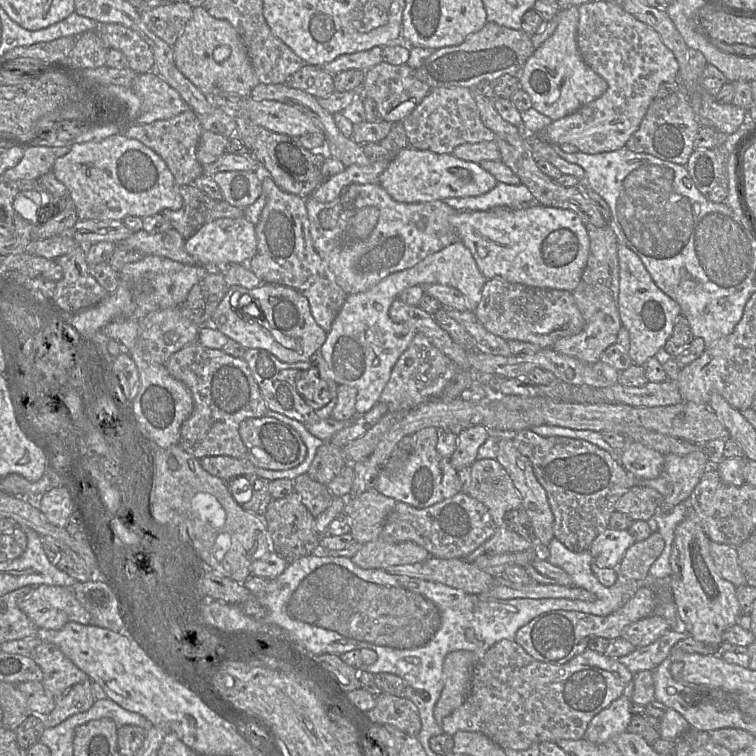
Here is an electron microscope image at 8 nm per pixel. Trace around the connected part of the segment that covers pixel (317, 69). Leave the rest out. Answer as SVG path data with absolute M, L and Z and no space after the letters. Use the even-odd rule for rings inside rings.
M304 63L286 80L285 84L320 99L335 91L333 79L334 76L325 71L322 66Z

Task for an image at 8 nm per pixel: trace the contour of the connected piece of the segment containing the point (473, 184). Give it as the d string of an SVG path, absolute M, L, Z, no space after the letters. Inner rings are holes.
M407 147L390 161L379 176L378 183L397 202L419 203L480 196L492 190L498 181L478 163L461 160L452 154Z

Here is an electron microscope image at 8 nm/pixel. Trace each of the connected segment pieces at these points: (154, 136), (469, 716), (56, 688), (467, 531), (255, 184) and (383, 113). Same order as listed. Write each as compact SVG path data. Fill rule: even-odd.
M192 109L169 119L148 124L131 124L120 129L124 136L136 139L154 150L166 163L178 186L191 184L203 175L202 165L196 158L196 148L202 131L200 117Z
M501 640L490 647L482 657L476 658L476 663L472 671L470 693L460 707L444 717L442 720L442 731L450 736L453 736L458 731L481 732L503 749L510 748L513 750L526 750L534 742L540 743L549 741L557 743L559 740L578 740L584 738L588 724L594 716L596 716L601 710L608 707L614 700L623 695L626 685L633 679L633 677L634 674L617 659L607 657L604 654L599 654L588 648L565 664L557 665L536 660L515 641Z
M43 642L31 653L30 657L43 672L42 685L48 696L51 696L55 707L52 712L43 718L44 727L53 728L69 717L89 710L95 703L91 691L92 680L74 665L61 650L51 642Z
M465 492L427 508L416 508L397 502L387 517L380 540L388 543L411 541L425 548L430 556L440 559L465 559L492 537L497 529L487 507Z
M224 171L212 175L229 204L245 209L262 194L262 176L257 171Z
M382 61L365 71L360 95L375 102L382 120L399 123L421 103L430 90L426 83L417 78L415 69L407 64L391 65Z

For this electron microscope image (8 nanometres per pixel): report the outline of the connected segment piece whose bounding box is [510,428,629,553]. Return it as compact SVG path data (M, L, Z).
M530 428L510 436L517 450L530 460L534 474L546 492L554 516L554 538L572 552L589 551L594 539L608 528L610 517L616 510L616 503L629 490L628 472L608 452L584 440L558 436L542 437Z

